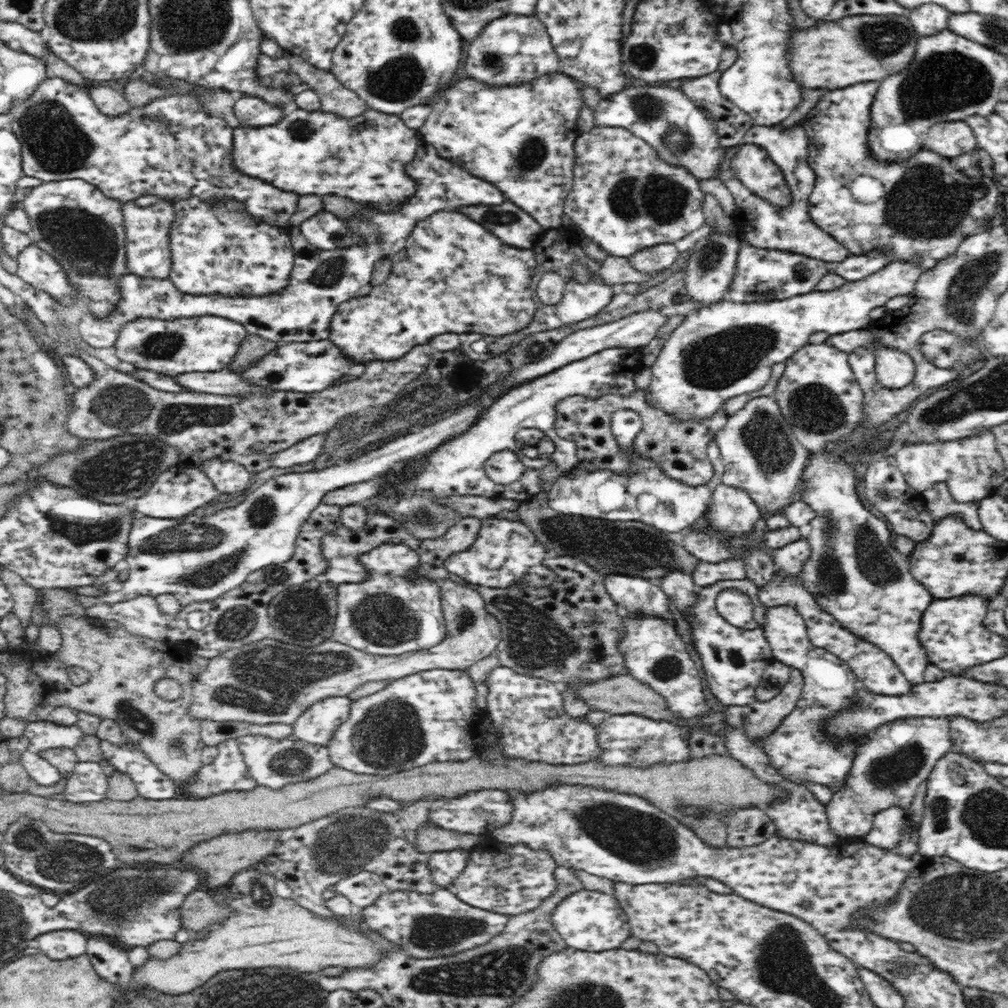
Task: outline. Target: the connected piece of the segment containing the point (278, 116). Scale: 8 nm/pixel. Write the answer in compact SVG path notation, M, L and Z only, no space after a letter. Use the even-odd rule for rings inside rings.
M249 95L237 97L234 113L242 126L272 126L284 118L282 107Z

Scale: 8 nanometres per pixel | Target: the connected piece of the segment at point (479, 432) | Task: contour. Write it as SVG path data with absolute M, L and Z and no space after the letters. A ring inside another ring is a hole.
M611 347L605 350L596 352L588 356L588 358L578 359L574 362L569 362L548 374L539 376L530 382L521 384L520 386L511 388L506 394L503 394L499 399L496 399L482 414L481 417L463 434L446 442L443 442L440 446L437 446L433 451L426 454L425 461L423 462L423 469L411 479L404 479L397 485L390 485L387 489L384 489L378 496L366 503L368 509L379 510L379 512L387 512L390 516L393 516L396 520L402 520L407 529L416 538L436 538L436 536L442 536L446 532L448 526L452 526L454 520L461 518L459 514L447 507L436 505L430 498L436 496L436 498L444 498L444 496L450 496L450 494L468 494L468 496L486 496L493 500L501 498L511 499L523 499L530 496L534 496L538 493L545 493L553 485L553 482L543 482L539 477L540 469L545 462L534 461L524 456L516 449L515 436L520 429L538 429L544 432L548 438L554 443L554 452L551 454L550 461L557 464L558 478L567 477L570 472L575 468L576 464L576 448L574 443L565 441L558 436L555 431L555 410L556 405L565 398L568 397L588 397L598 398L604 395L620 395L623 397L629 397L633 395L638 388L634 383L634 375L642 366L630 366L636 360L634 356L636 350L632 348ZM502 450L514 451L514 454L522 460L524 465L524 472L522 476L512 482L510 485L498 484L488 478L485 471L485 462L497 452ZM396 492L405 492L403 497L398 497ZM426 515L428 520L423 521L423 516Z

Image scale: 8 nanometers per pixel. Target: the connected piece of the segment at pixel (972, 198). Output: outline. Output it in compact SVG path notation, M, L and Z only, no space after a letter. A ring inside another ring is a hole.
M862 82L862 84L856 84L856 86L850 86L850 88L844 88L844 90L830 90L828 94L824 94L824 98L810 110L808 116L800 123L804 130L806 130L807 140L809 143L809 165L814 169L816 173L815 187L809 196L809 214L811 220L830 234L830 236L836 239L836 242L846 247L851 254L864 254L868 250L889 250L891 260L916 260L922 268L932 268L936 266L938 260L942 258L948 258L956 252L956 248L960 242L970 235L978 234L982 232L982 224L987 219L990 219L995 215L996 200L1003 196L1003 189L1000 184L992 176L978 176L967 177L964 176L954 164L951 159L942 157L940 154L931 152L930 150L923 149L916 152L916 154L910 156L908 160L902 160L902 162L893 162L890 160L878 160L874 157L874 153L870 151L870 141L868 141L868 134L870 134L869 128L871 123L871 108L874 102L874 94L878 90L879 84L870 84L870 82Z

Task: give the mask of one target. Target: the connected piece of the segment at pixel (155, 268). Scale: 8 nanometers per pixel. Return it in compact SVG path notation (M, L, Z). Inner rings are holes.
M154 195L141 196L134 202L122 205L125 224L126 269L142 278L168 279L171 273L168 234L174 221L173 203Z

